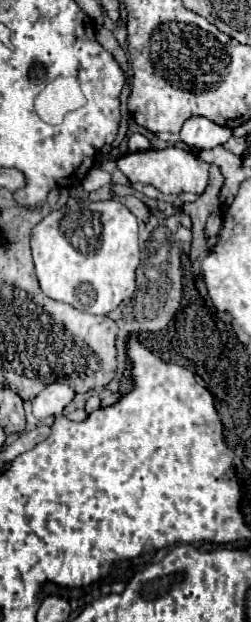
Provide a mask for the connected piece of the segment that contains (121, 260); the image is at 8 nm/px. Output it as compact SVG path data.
M78 201L64 207L64 211L50 211L30 235L30 249L36 267L38 285L44 295L54 301L68 303L92 315L106 315L116 309L122 301L130 299L136 289L134 271L140 263L138 249L138 223L136 217L118 201Z

